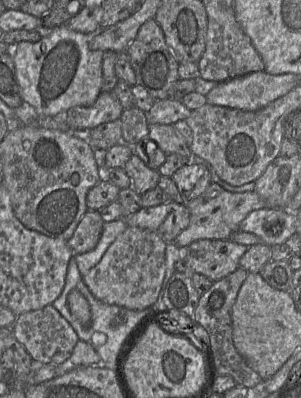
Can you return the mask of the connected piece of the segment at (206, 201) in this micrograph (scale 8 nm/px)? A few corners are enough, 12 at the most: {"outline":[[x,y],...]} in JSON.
{"outline":[[212,182],[187,200],[190,223],[180,248],[226,240],[267,203],[255,192]]}

